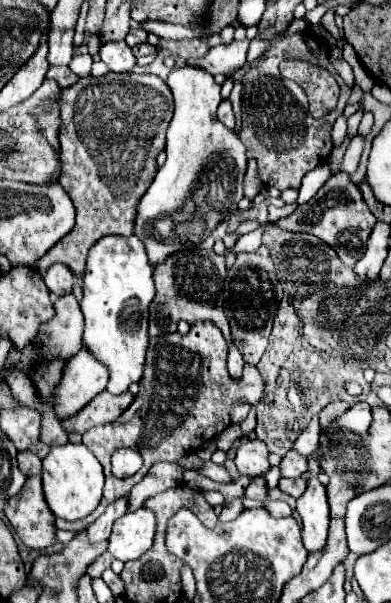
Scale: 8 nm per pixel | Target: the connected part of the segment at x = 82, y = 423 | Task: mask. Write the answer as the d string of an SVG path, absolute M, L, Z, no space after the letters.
M101 392L97 394L89 404L85 404L75 416L65 418L63 426L67 432L79 432L83 434L85 430L89 430L95 424L105 424L105 422L113 422L115 418L119 418L119 414L133 402L133 394L131 392L123 392L119 396L111 394L111 392Z

